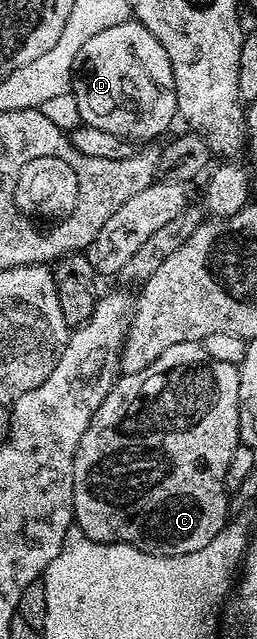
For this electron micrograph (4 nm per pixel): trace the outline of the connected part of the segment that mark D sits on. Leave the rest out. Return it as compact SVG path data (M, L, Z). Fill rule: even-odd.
M128 21L103 29L87 41L81 50L79 66L75 71L75 95L77 91L77 111L84 125L117 134L121 138L138 141L153 139L161 135L173 119L178 118L177 98L175 97L175 77L171 73L171 61L167 61L167 52L163 45L151 37L151 33L142 23Z

